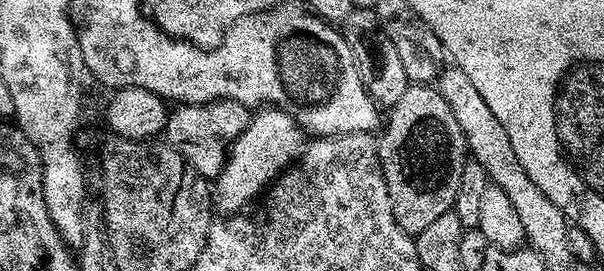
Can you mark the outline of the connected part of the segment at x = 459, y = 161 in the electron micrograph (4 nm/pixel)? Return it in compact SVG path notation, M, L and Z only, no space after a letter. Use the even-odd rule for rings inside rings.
M414 83L405 89L402 97L387 112L386 122L378 135L378 146L386 189L390 193L390 209L394 209L394 217L405 233L415 237L436 218L442 217L442 213L452 210L454 197L458 197L458 181L462 181L462 169L470 159L466 137L462 137L462 128L458 126L454 113L450 113L446 97L442 97L435 86Z

